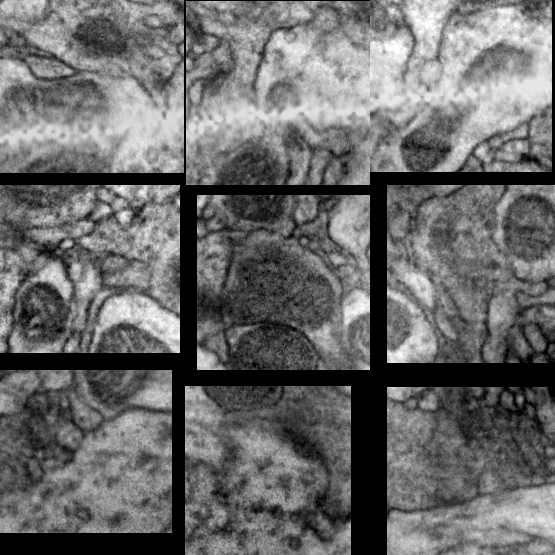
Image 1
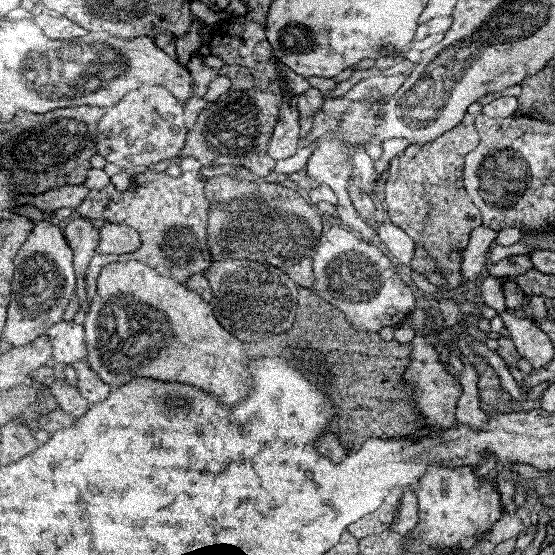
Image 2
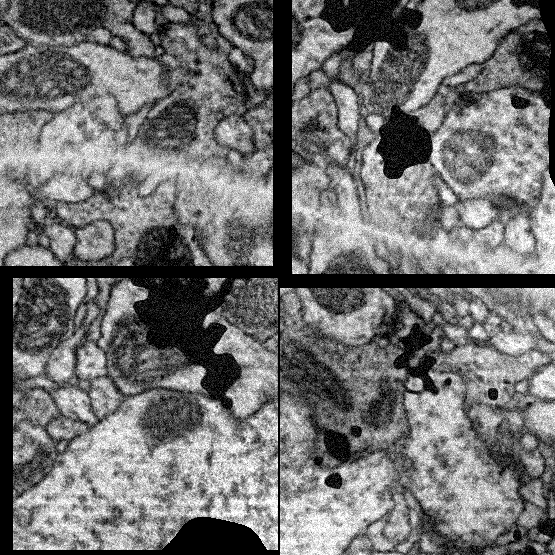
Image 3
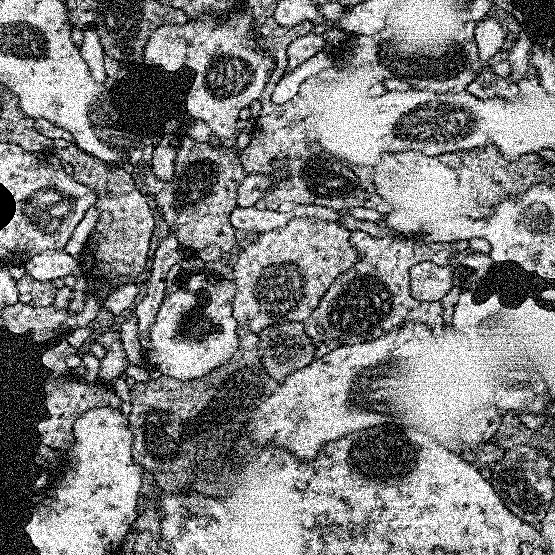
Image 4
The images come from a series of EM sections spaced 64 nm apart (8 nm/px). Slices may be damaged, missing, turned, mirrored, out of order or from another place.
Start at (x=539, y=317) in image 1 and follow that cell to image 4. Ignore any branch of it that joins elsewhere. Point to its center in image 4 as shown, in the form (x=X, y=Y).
(x=30, y=292)

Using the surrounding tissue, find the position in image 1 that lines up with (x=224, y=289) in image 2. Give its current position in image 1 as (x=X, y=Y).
(x=243, y=351)

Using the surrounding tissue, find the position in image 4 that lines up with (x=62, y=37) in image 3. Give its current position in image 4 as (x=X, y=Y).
(x=427, y=83)

